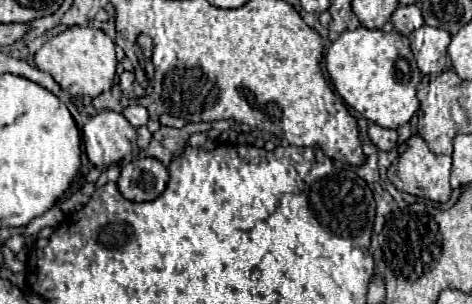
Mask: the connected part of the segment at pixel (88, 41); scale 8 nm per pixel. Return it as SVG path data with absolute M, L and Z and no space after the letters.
M68 27L42 45L42 49L34 55L34 63L40 71L50 73L66 93L88 95L94 99L112 87L116 75L114 41L104 31L94 27Z

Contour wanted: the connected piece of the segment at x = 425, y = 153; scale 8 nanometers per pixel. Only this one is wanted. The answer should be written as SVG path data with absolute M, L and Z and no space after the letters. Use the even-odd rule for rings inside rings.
M412 135L400 147L400 157L388 167L388 179L400 191L406 191L410 195L424 197L424 199L430 199L436 203L446 203L450 193L452 193L452 189L450 189L450 167L452 167L452 157L430 153L424 139L420 135Z

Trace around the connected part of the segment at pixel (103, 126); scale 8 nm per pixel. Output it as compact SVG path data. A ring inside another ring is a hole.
M100 111L98 115L90 117L90 121L82 127L82 139L88 159L98 169L106 169L110 163L118 163L132 153L132 143L136 141L136 129L128 123L128 119L122 113Z

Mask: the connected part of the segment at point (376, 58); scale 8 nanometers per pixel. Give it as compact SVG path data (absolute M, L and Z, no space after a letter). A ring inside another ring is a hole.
M364 27L344 31L326 53L326 69L346 105L380 127L396 129L408 123L420 107L416 87L422 77L410 51L410 41L400 33L382 33Z

